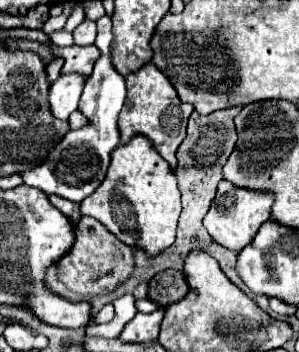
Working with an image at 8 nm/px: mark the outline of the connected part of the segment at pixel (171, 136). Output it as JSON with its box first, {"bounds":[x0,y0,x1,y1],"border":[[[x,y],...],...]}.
{"bounds":[118,64,194,170],"border":[[[146,64],[138,72],[126,76],[126,88],[128,88],[126,102],[124,102],[124,108],[118,118],[122,142],[128,142],[128,138],[132,138],[134,134],[148,136],[152,140],[154,148],[162,154],[164,160],[168,160],[170,168],[174,170],[176,168],[176,150],[186,136],[186,122],[188,122],[190,112],[194,110],[192,104],[180,102],[170,80],[154,64]]]}

